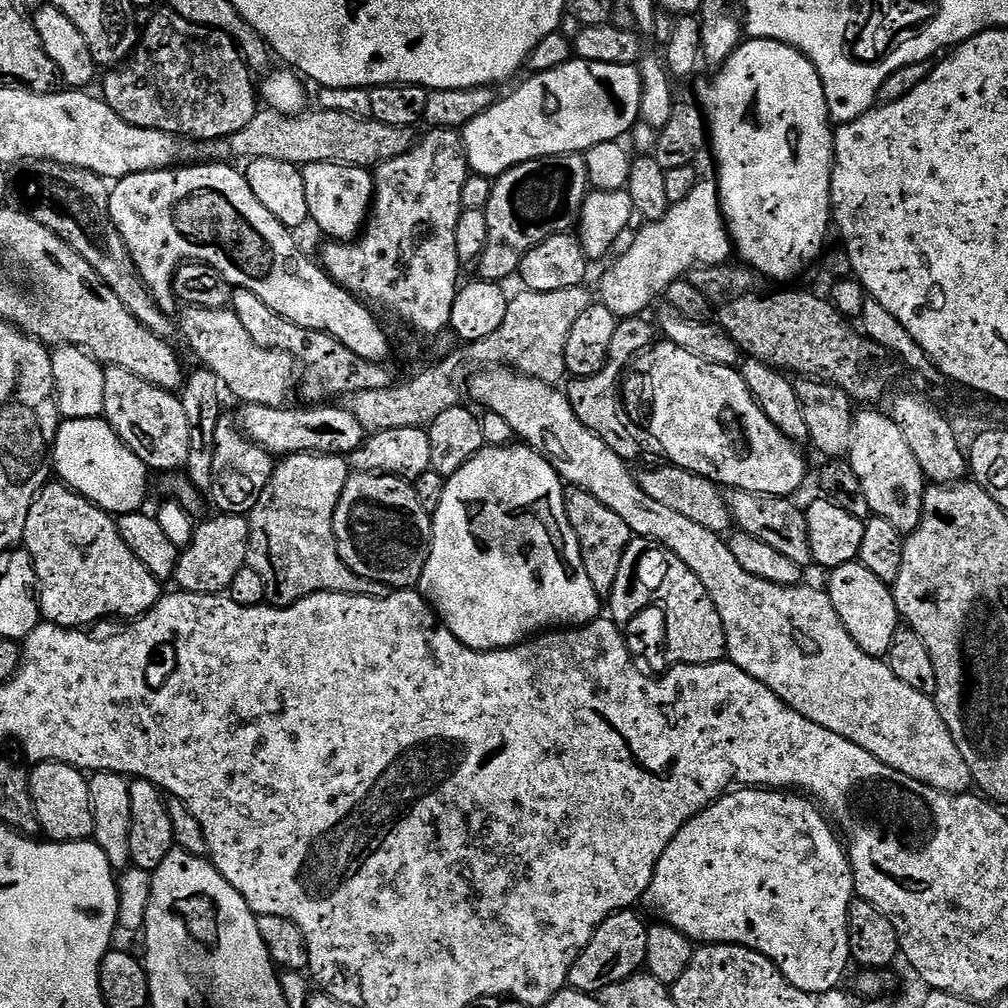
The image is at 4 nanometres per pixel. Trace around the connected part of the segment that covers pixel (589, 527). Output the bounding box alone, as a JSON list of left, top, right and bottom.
[563,487,634,598]

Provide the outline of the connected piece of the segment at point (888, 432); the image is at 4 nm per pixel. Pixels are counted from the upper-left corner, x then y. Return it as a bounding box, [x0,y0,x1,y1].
[847,407,926,534]

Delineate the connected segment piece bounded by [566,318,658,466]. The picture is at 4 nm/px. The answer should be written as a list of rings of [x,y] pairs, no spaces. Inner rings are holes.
[[[641,318],[636,324],[630,323],[628,319],[621,319],[614,330],[608,358],[605,360],[602,370],[598,370],[598,374],[593,376],[569,379],[567,381],[568,388],[566,387],[570,406],[574,410],[574,414],[578,414],[578,422],[582,422],[582,426],[586,426],[586,430],[590,430],[598,438],[602,438],[602,442],[606,442],[606,446],[610,446],[610,450],[614,450],[614,454],[618,454],[618,458],[622,458],[625,462],[645,460],[643,463],[648,466],[657,463],[658,449],[651,439],[645,438],[643,435],[641,435],[642,437],[636,436],[635,430],[632,429],[635,428],[633,421],[629,420],[622,411],[620,387],[626,369],[641,352],[647,352],[653,343],[652,328],[648,325],[647,319]]]

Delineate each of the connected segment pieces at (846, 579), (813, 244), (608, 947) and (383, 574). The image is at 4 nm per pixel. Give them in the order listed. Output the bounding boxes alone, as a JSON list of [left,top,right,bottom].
[[826,562,902,657],[699,39,834,282],[568,910,649,994],[334,472,432,590]]

